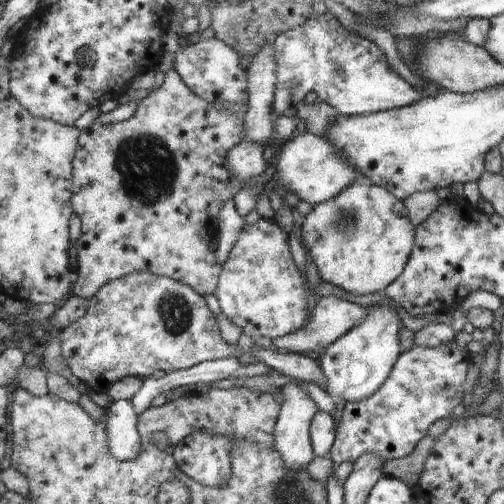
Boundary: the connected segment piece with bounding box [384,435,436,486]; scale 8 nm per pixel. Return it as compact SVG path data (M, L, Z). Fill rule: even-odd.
M426 435L408 456L385 461L384 475L394 476L407 485L413 486L419 480L420 472L424 470L424 462L432 454L434 442L436 442L434 437Z

